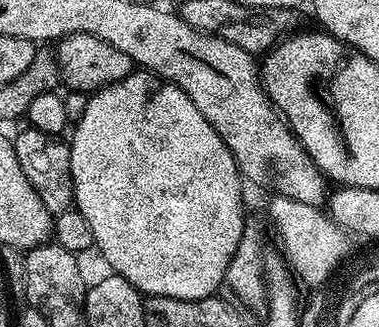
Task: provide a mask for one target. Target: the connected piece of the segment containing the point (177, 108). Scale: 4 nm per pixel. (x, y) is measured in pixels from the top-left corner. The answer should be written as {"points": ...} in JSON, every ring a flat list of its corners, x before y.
{"points":[[134,70,120,81,113,82,88,95,88,106,81,114,79,120,74,121,73,131,69,136,71,145,71,173,75,183,74,207,85,216,93,230,94,247,103,255,110,271,116,276,124,276,127,281,140,293,147,296,168,296,182,300,203,300,206,296,218,293,219,283,223,280,225,270,237,250,237,242,241,242,245,215,243,216,243,187,244,181,239,174,239,167,235,164,235,156,221,142,217,130,205,122,205,114,193,106,193,98,185,94,178,84,168,84,166,80,159,79,154,72]]}

